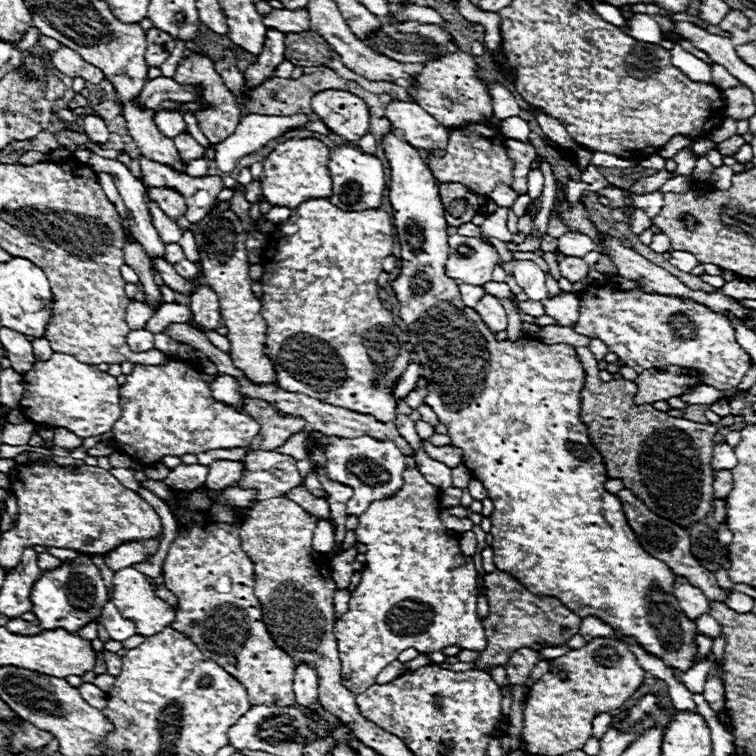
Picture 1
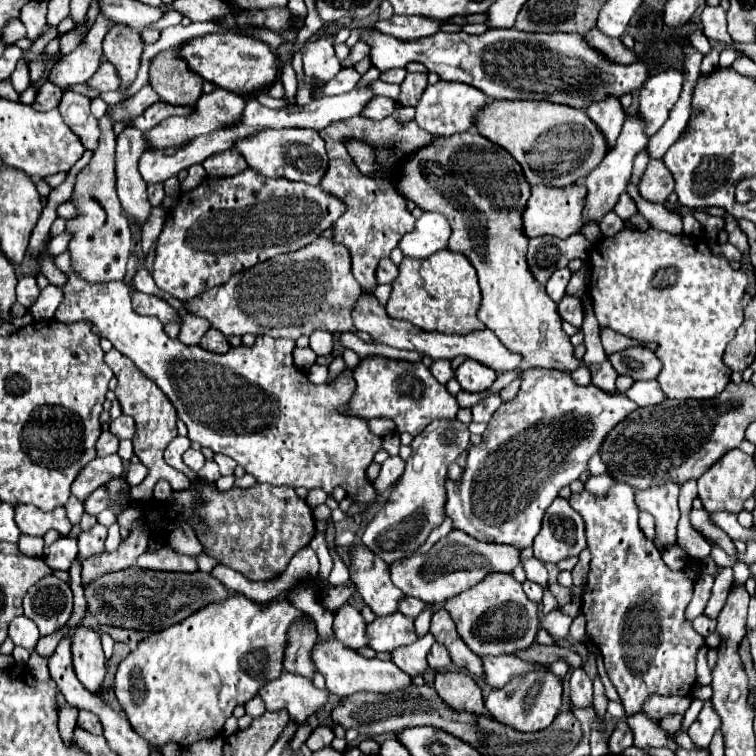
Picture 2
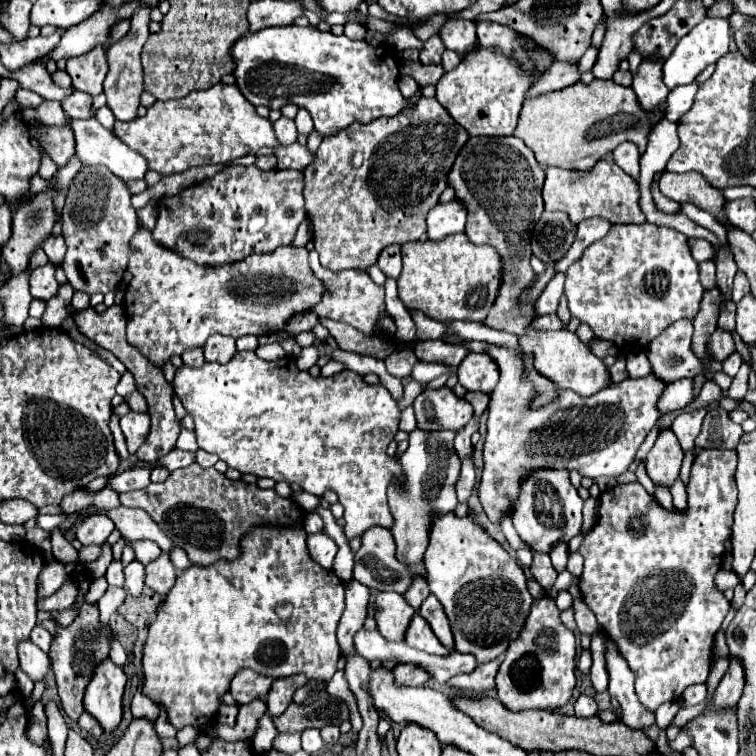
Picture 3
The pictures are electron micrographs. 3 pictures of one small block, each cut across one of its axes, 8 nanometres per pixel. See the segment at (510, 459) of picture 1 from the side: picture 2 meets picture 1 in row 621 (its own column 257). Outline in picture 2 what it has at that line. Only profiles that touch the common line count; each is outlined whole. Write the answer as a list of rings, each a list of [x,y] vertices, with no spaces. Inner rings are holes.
[[[292,588],[264,604],[232,592],[224,602],[208,604],[182,622],[144,638],[118,666],[114,684],[116,698],[122,704],[132,728],[158,748],[166,742],[176,742],[186,748],[202,738],[220,736],[226,718],[232,716],[232,710],[254,698],[262,684],[268,684],[282,674],[290,626],[300,620],[314,622],[312,616],[292,606],[288,598],[290,592]]]

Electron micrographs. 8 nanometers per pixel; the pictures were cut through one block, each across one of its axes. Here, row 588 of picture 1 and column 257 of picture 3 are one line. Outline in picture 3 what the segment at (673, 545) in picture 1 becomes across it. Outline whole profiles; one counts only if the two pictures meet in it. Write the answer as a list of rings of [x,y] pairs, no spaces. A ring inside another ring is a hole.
[[[254,700],[250,704],[240,706],[236,726],[218,726],[216,738],[218,740],[248,740],[254,736],[258,728],[258,720],[266,714],[266,702]]]

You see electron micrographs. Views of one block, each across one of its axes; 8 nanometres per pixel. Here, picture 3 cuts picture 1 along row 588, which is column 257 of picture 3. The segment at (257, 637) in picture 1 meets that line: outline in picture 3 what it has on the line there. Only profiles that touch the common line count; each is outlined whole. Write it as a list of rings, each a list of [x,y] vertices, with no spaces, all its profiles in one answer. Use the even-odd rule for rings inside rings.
[[[232,166],[220,170],[216,176],[202,180],[200,184],[186,188],[178,196],[158,200],[158,222],[152,232],[152,238],[202,266],[218,266],[244,260],[250,254],[274,252],[278,246],[292,244],[296,230],[302,222],[308,220],[304,208],[304,174],[298,170],[270,170],[262,172],[256,166]]]

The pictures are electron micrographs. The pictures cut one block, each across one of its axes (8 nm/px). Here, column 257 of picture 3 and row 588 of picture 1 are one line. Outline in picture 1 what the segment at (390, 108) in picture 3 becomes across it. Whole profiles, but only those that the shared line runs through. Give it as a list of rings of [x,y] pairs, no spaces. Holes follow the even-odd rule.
[[[90,556],[64,562],[60,568],[44,572],[32,586],[32,612],[36,614],[42,630],[64,628],[74,634],[88,622],[100,618],[104,604],[106,604],[106,586],[100,576],[100,570],[92,564]]]

